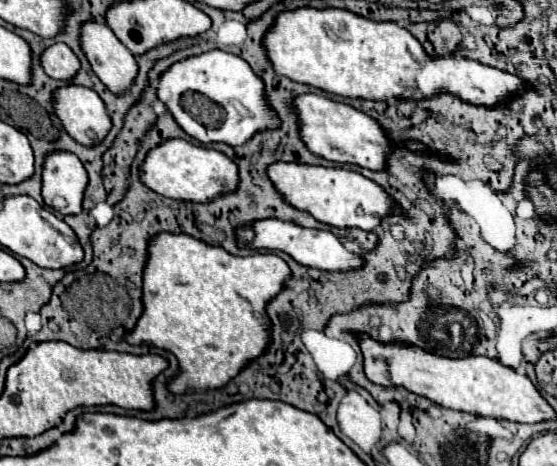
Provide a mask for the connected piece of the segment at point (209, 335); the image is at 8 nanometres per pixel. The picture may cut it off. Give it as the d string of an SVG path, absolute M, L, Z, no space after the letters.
M155 234L155 238L147 244L147 266L143 268L143 314L125 340L129 344L147 344L167 350L177 358L179 374L167 384L173 394L183 394L187 386L195 390L221 388L269 344L265 304L283 288L289 276L289 266L277 254L257 252L241 258L219 246L207 246L187 234Z

